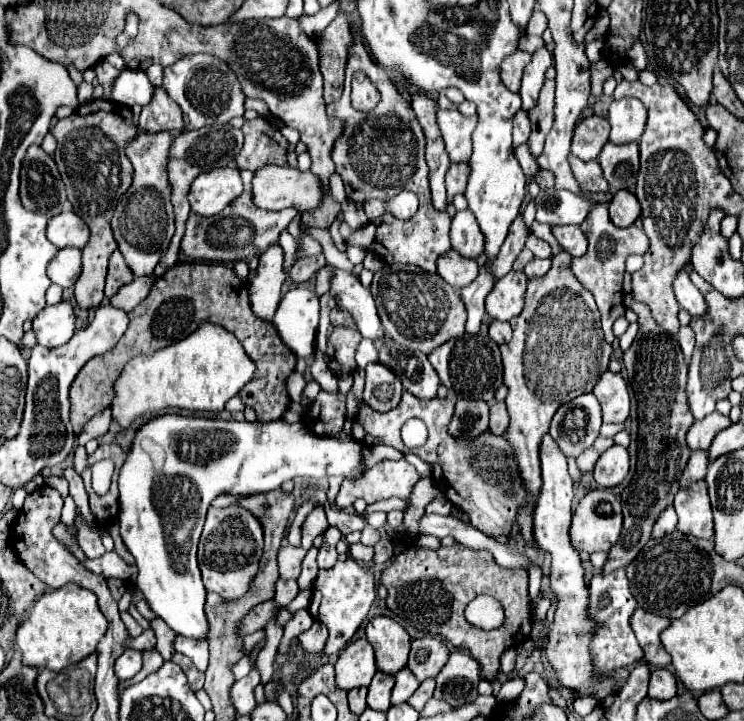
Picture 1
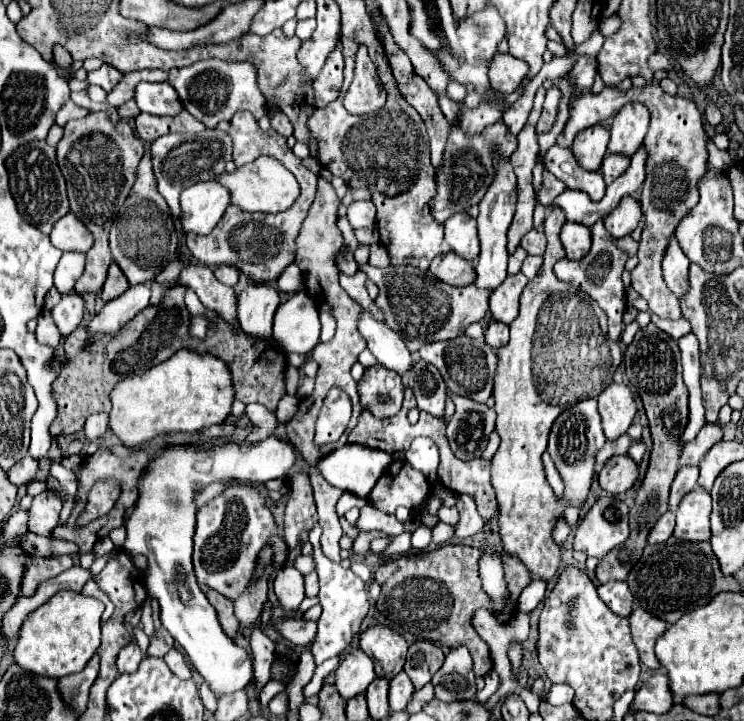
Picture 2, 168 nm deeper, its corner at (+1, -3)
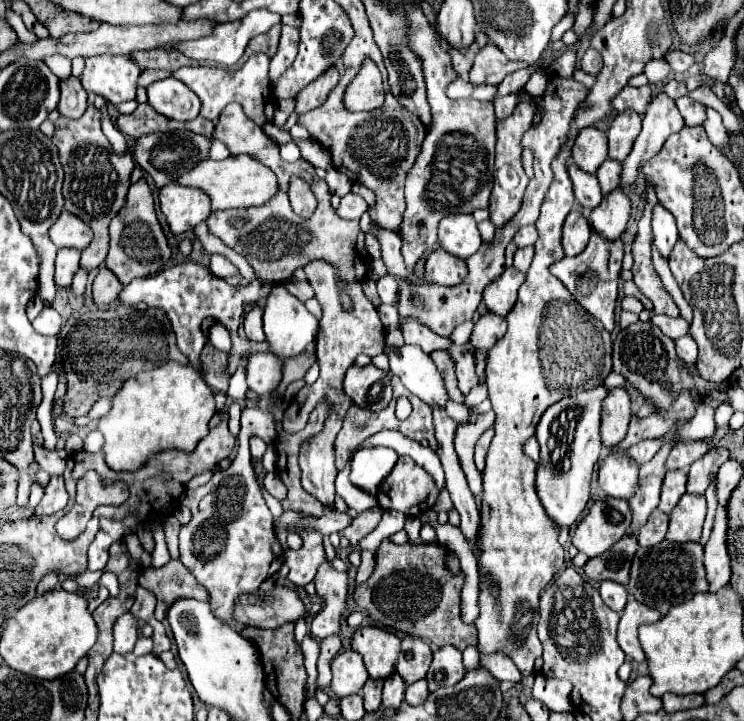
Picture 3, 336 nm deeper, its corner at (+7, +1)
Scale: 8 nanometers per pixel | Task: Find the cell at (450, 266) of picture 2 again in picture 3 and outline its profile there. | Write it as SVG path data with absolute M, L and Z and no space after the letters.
M442 248L434 250L426 260L424 278L426 282L440 284L440 286L456 286L466 276L466 262L462 258L456 258Z

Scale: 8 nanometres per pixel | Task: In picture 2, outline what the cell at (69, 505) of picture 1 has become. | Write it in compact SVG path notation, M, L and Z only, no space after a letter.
M54 462L54 464L52 464L52 468L50 468L50 474L60 482L62 490L64 490L70 498L74 498L74 496L76 496L78 482L76 482L76 478L74 478L74 472L70 472L70 470L62 468L62 464L60 464L60 462Z

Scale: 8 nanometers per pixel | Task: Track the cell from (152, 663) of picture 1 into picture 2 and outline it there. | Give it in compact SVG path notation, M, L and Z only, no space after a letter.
M164 628L158 630L156 636L158 636L158 638L152 638L152 640L150 640L150 646L148 646L148 652L146 652L150 658L154 658L154 656L162 658L162 656L174 646L174 640L168 636L168 632L166 632Z

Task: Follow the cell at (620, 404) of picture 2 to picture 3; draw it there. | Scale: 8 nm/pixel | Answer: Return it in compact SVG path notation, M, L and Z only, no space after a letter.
M614 388L604 400L602 412L602 444L606 448L616 446L626 438L630 422L630 396L624 388Z

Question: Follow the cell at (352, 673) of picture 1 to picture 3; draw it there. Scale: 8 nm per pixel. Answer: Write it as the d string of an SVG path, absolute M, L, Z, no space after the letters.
M354 650L340 652L332 660L332 692L338 698L358 694L368 680L368 672L362 664L362 658Z

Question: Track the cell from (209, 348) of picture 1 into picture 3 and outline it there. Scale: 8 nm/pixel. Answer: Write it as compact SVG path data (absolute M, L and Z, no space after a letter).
M168 362L152 372L140 372L140 376L126 380L122 390L112 398L112 410L98 420L96 430L102 432L104 444L104 460L110 470L114 472L134 472L146 466L146 462L160 452L178 450L178 452L192 452L196 444L208 434L208 422L216 412L214 394L200 376L200 372L192 372L188 366L180 366L176 362Z

